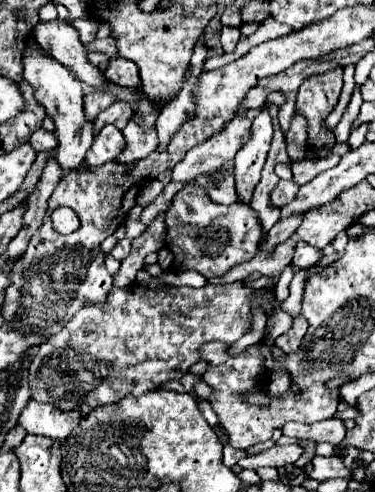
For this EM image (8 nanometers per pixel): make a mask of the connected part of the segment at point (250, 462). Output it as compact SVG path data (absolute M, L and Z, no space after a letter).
M298 443L294 445L274 445L272 449L258 453L258 455L248 455L238 461L242 469L258 469L258 467L286 467L296 463L296 459L302 455L302 447Z

